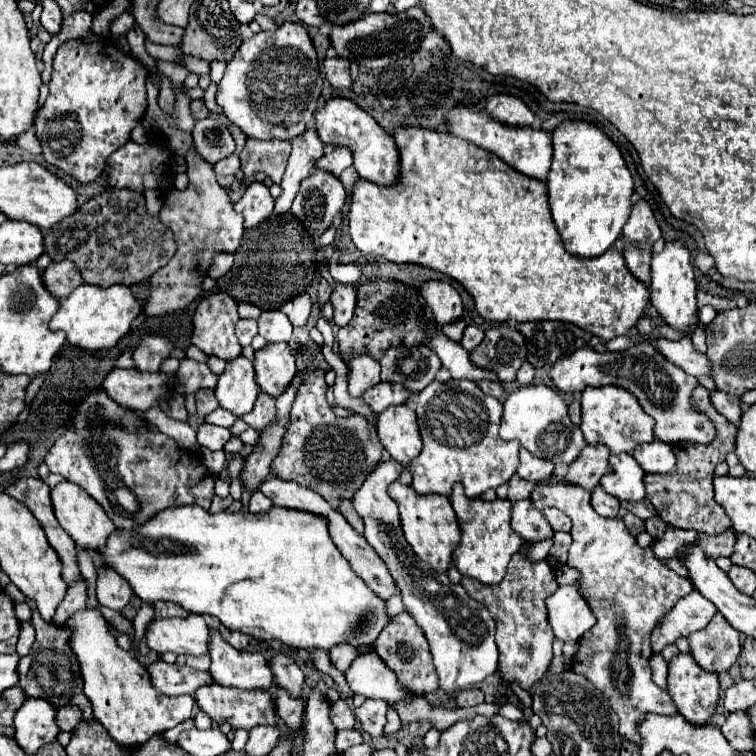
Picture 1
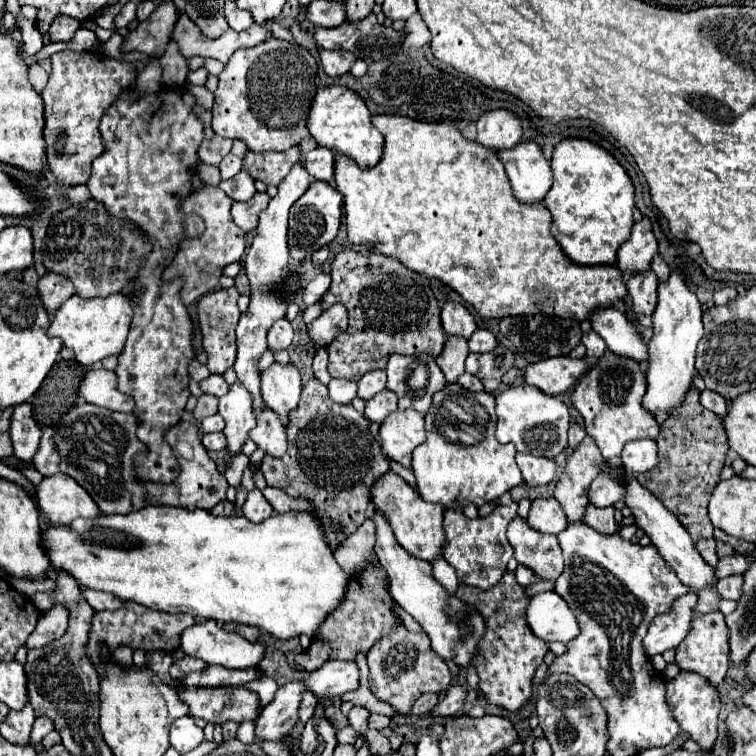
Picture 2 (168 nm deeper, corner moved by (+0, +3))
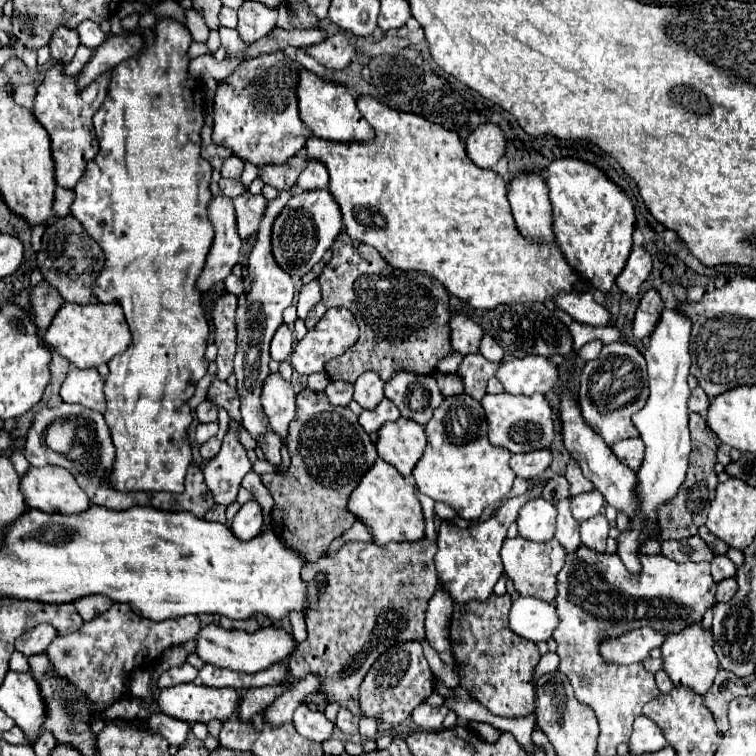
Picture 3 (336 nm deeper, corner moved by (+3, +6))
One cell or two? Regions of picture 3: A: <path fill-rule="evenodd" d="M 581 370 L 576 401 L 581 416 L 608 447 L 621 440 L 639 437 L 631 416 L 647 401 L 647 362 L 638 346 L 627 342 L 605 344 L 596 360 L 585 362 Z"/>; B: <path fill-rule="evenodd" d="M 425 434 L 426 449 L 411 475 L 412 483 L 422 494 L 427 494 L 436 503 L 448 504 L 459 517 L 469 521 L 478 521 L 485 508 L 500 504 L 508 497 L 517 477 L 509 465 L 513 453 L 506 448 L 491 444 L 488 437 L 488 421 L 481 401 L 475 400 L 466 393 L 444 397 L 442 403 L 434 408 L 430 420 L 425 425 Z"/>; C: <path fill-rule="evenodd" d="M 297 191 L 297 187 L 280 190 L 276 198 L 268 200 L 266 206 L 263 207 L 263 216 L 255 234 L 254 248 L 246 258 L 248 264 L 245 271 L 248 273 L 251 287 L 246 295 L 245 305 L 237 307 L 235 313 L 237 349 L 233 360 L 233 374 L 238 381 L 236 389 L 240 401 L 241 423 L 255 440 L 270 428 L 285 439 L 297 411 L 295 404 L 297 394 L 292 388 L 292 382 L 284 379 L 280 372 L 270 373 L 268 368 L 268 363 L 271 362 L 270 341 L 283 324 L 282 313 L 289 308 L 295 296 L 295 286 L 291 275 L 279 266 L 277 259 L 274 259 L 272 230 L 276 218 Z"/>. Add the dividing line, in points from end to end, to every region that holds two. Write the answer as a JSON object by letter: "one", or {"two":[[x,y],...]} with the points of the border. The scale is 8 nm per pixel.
{"A":"one","B":"one","C":{"two":[[270,373],[263,381],[260,391],[261,407],[270,427]]}}

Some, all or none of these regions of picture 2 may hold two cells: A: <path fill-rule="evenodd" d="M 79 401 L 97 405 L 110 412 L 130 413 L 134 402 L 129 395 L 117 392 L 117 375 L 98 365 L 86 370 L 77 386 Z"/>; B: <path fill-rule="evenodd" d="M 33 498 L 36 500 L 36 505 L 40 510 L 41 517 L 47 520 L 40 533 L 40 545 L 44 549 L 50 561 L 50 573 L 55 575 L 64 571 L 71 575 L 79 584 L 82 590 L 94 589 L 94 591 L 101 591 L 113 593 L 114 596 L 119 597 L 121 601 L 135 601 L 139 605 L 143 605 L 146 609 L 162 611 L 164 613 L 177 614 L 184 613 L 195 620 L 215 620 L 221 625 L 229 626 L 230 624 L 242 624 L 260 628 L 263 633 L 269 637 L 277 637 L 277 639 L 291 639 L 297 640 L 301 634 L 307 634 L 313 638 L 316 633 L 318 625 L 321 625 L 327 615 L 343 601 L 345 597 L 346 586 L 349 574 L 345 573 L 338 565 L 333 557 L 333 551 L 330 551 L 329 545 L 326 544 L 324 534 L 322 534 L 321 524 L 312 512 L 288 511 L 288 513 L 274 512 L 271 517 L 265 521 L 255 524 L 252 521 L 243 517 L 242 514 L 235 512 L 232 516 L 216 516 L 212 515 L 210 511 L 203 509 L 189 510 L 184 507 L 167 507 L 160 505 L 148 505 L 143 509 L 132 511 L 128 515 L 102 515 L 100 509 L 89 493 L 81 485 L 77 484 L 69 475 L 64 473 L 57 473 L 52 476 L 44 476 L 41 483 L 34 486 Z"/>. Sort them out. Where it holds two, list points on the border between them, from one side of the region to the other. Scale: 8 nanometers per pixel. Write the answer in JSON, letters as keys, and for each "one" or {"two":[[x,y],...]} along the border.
{"A":"one","B":{"two":[[100,514],[94,517],[78,517],[67,524],[46,523]]}}

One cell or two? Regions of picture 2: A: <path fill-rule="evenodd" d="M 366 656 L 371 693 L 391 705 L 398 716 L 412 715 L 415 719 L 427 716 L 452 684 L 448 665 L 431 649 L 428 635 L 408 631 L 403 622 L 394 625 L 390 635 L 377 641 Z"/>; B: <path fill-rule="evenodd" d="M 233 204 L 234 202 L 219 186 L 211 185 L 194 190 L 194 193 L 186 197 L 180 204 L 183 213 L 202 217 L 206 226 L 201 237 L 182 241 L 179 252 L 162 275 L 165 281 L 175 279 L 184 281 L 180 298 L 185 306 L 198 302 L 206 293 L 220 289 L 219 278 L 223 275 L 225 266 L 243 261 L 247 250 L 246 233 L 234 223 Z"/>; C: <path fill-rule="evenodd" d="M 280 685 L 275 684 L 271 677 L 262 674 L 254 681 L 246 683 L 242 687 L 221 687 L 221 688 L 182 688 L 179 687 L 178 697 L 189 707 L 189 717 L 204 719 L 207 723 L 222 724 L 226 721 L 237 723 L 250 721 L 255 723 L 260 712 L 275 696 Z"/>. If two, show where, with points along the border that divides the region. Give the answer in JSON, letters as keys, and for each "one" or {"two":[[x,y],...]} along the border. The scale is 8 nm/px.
{"A":{"two":[[441,695],[431,691],[424,693],[412,705],[411,714]]},"B":"one","C":{"two":[[244,686],[257,695],[258,709],[260,711]]}}

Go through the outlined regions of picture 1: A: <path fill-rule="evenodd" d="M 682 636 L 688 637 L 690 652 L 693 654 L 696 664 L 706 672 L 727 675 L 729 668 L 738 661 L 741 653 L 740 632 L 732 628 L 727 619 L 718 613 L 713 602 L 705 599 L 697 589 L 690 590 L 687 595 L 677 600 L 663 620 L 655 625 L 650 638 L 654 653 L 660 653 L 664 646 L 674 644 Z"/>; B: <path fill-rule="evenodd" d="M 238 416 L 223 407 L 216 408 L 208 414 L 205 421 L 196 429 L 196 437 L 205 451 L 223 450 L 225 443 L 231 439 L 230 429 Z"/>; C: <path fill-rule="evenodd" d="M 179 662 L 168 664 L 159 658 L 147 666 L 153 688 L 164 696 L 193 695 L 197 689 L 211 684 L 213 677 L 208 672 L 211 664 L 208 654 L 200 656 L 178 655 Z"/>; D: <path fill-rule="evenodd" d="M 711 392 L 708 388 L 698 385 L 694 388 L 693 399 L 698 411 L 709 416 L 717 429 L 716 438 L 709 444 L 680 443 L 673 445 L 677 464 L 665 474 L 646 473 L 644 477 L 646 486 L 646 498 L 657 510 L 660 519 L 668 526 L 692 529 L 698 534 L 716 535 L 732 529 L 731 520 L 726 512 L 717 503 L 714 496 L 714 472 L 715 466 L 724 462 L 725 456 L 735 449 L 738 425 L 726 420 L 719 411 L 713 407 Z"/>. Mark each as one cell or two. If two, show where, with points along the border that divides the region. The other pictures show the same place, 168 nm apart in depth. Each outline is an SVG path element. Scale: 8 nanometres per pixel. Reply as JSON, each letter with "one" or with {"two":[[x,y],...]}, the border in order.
{"A":{"two":[[717,612],[702,628],[696,629],[688,637]]},"B":{"two":[[205,421],[222,425],[229,429]]},"C":{"two":[[178,662],[191,668],[207,671]]},"D":"one"}

